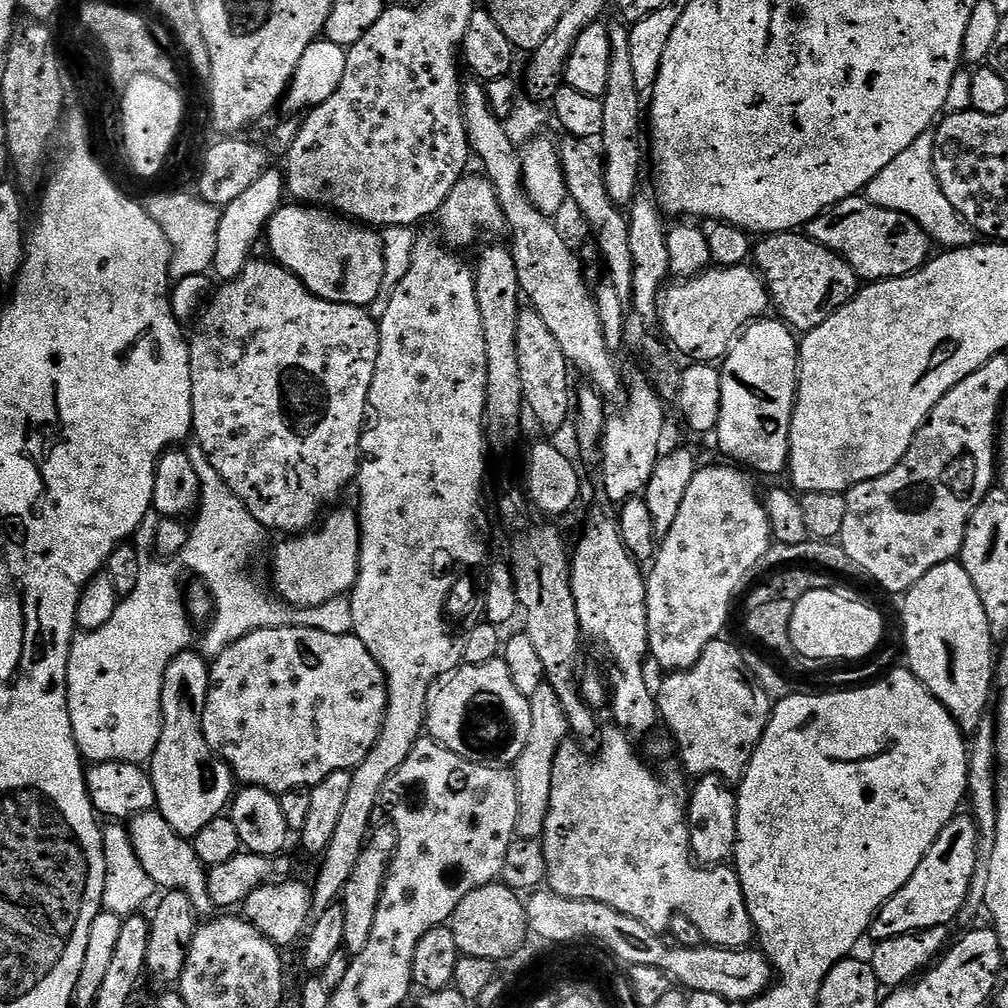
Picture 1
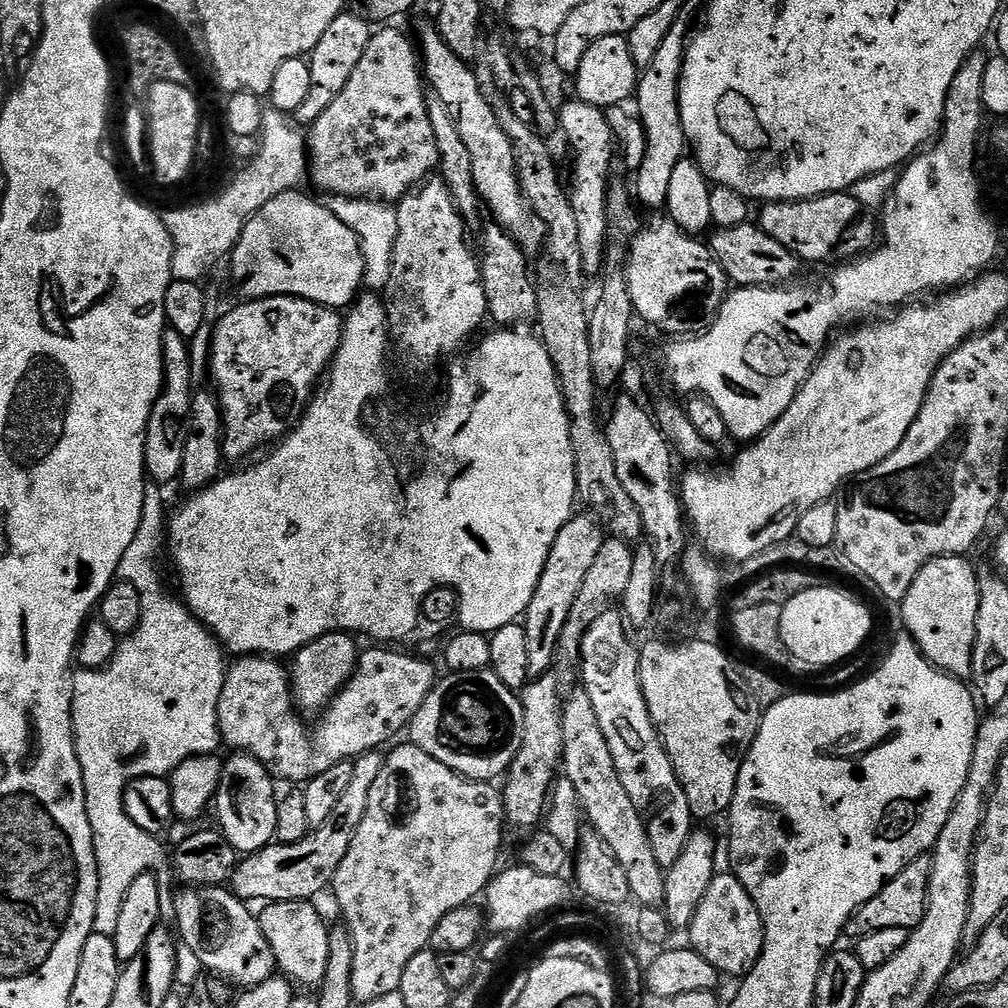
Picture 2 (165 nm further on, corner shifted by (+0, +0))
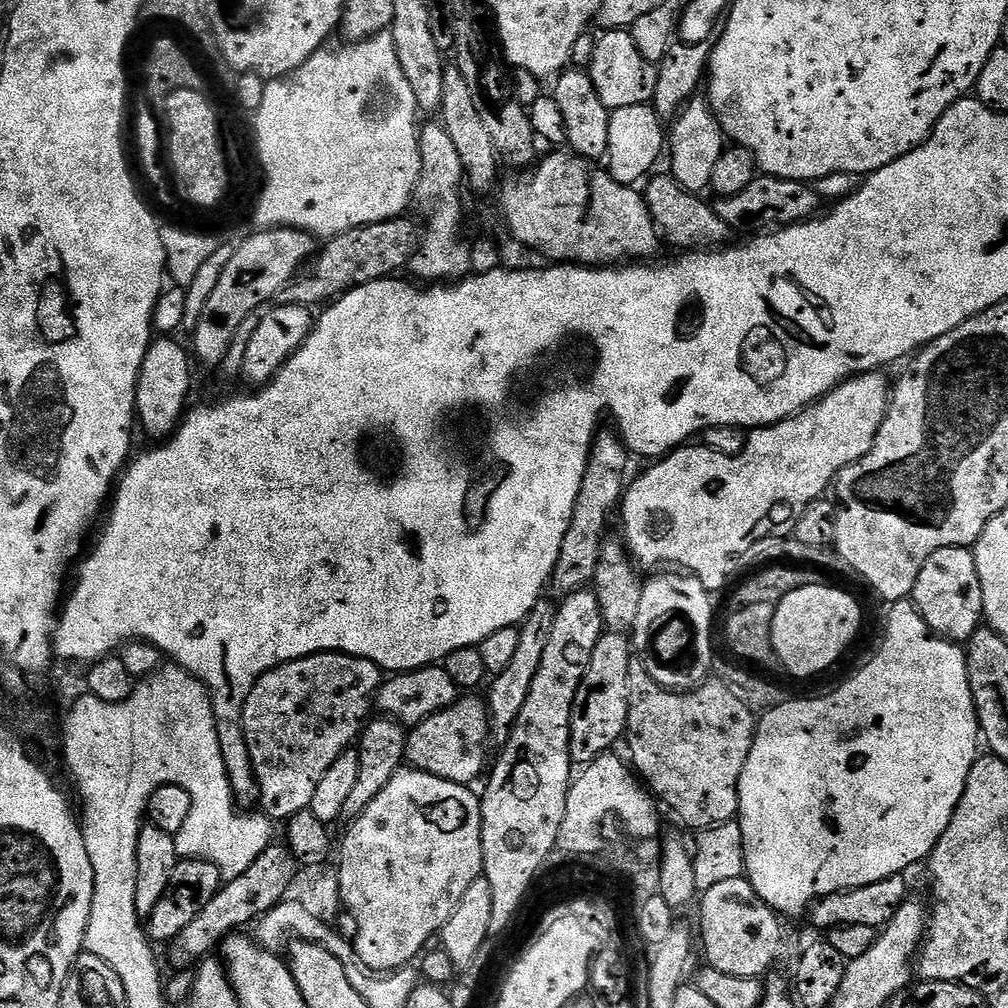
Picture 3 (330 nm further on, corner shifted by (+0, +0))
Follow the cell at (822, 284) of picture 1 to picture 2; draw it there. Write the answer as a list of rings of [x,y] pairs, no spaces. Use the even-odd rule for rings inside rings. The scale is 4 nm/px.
[[[755,223],[739,224],[736,228],[722,228],[713,231],[711,236],[712,257],[720,263],[733,285],[763,288],[784,286],[797,279],[796,271],[802,267],[801,261],[790,249],[782,246],[782,242],[763,232]]]

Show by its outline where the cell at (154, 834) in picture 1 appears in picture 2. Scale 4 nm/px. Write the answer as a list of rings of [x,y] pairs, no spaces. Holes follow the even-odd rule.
[[[188,886],[185,889],[176,897],[177,916],[174,924],[182,944],[197,954],[202,968],[217,972],[220,975],[217,977],[223,978],[229,985],[241,984],[239,987],[244,990],[269,980],[277,971],[276,959],[270,950],[270,942],[266,942],[266,934],[262,934],[257,913],[252,913],[245,901],[224,886]]]

